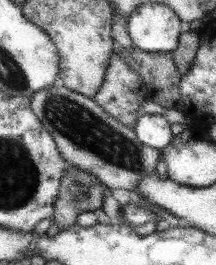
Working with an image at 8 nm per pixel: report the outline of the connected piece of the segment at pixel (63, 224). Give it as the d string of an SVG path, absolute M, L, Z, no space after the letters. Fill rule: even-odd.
M67 166L65 176L61 179L60 194L55 202L53 224L58 224L60 230L70 227L76 223L79 212L101 208L107 193L111 194L111 189L97 177L77 167Z

